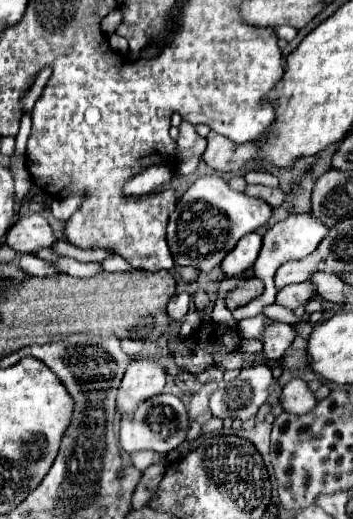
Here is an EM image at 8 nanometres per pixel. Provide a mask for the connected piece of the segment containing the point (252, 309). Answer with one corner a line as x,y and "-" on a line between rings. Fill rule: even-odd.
313,213
289,215
287,219
277,221
273,227
269,227
269,231
267,231
265,237
263,237
261,253
259,253
255,265
253,265
255,275
265,283
265,291
263,291
261,297
253,299
249,305
245,305
245,307
233,311
233,317
235,317
237,321
241,321
241,319
249,319
249,317
255,317
255,315
263,313
263,309
275,301
277,289
273,287
273,275
275,275
275,271
279,269
279,265
283,265
283,263
289,261
289,259
303,259
303,257
307,257
309,253
313,253
313,249
317,249
317,245
325,239
327,233
329,233
329,227
321,225
321,221
315,221

